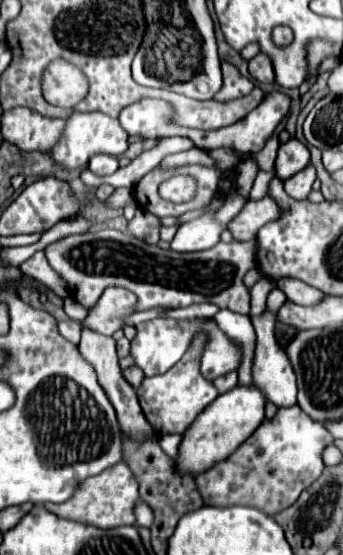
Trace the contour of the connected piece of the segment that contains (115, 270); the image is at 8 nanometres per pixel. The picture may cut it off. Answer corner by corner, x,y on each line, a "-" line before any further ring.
119,230
85,232
67,236
47,246
49,266
65,280
69,296
91,310
107,286
123,286
137,296
135,312
151,308
185,308
199,302
211,302
231,312
249,314
249,290
243,284
247,270
255,266
255,240
231,242
201,252
179,254
149,246
131,234

